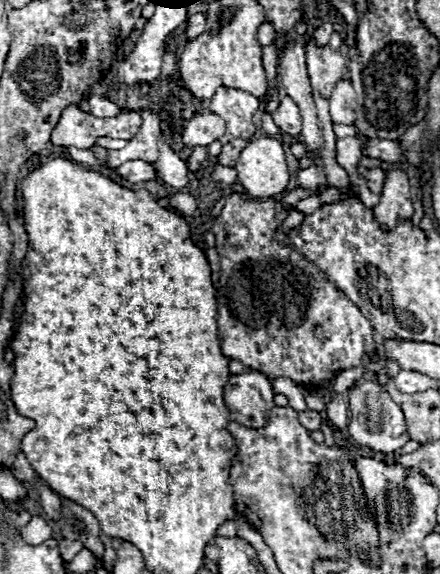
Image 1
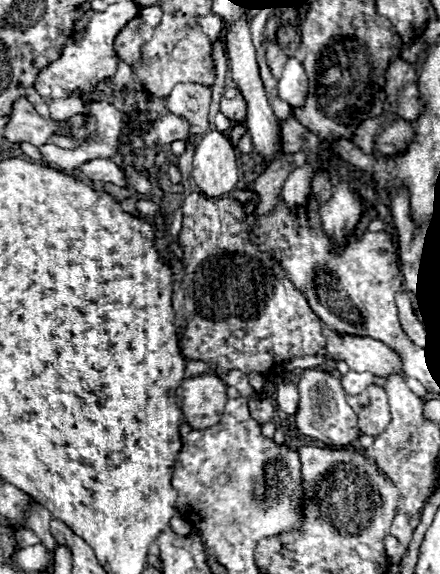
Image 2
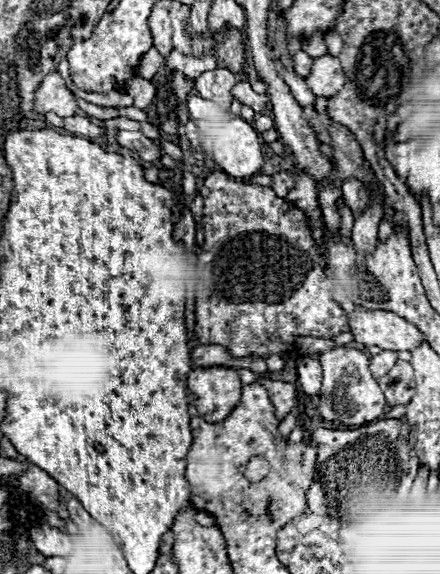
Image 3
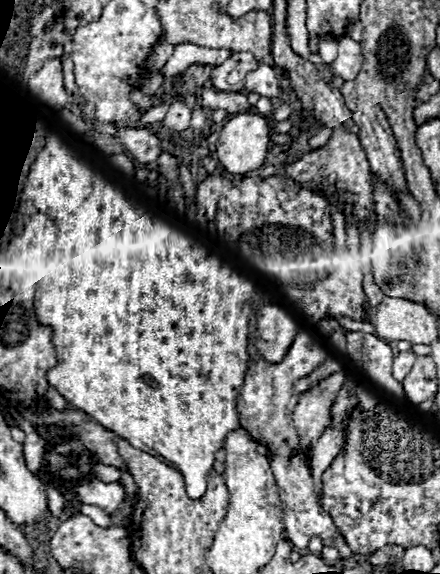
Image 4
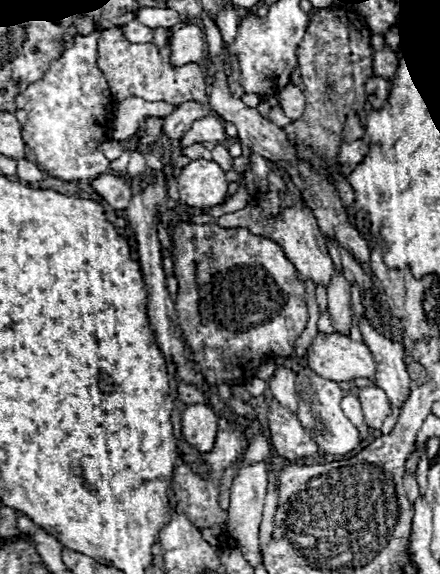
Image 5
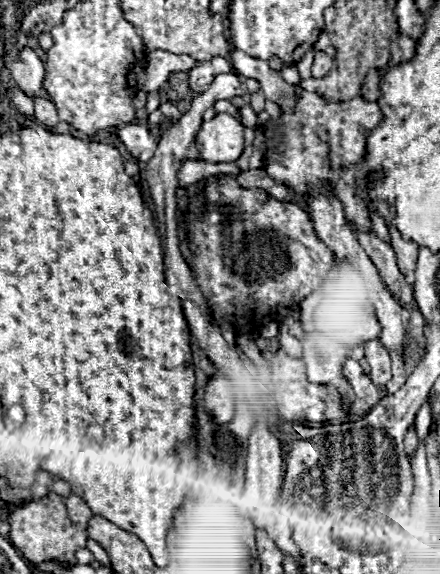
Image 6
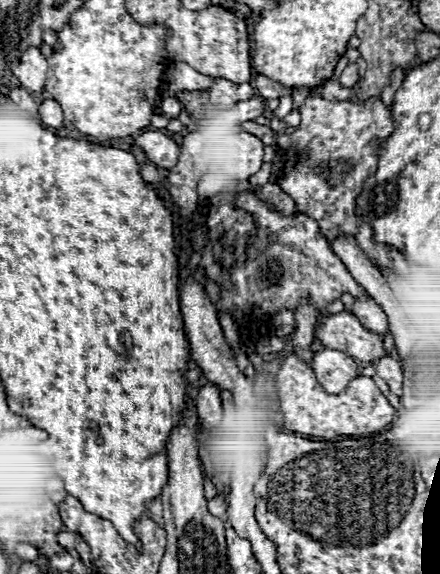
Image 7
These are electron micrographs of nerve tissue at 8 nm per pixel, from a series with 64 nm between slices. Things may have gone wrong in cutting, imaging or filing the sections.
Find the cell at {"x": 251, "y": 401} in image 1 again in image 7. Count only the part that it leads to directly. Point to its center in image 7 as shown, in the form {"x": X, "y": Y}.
{"x": 209, "y": 411}

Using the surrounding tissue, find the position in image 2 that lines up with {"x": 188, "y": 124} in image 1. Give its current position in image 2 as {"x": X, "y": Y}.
{"x": 146, "y": 123}

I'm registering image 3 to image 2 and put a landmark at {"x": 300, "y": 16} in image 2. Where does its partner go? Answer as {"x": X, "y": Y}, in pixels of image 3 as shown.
{"x": 333, "y": 13}

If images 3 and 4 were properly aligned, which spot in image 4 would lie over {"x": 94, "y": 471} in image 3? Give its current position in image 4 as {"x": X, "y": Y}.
{"x": 147, "y": 406}

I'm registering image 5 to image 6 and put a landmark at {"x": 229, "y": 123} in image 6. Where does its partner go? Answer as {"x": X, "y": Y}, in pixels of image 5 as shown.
{"x": 207, "y": 168}

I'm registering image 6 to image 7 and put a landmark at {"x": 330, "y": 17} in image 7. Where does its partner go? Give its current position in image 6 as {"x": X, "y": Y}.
{"x": 298, "y": 1}

